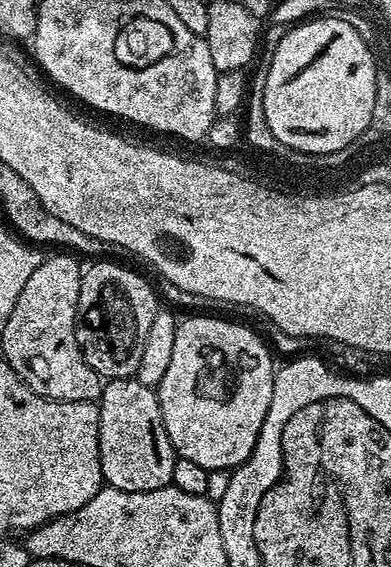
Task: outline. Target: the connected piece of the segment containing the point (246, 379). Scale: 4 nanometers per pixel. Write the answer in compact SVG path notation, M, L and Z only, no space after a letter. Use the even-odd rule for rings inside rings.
M191 315L188 319L180 318L178 324L173 354L157 388L165 433L169 433L169 441L178 458L193 461L207 472L231 471L253 453L265 413L269 413L277 370L277 363L271 360L272 348L268 344L267 348L262 337L243 323L230 323L211 315Z

